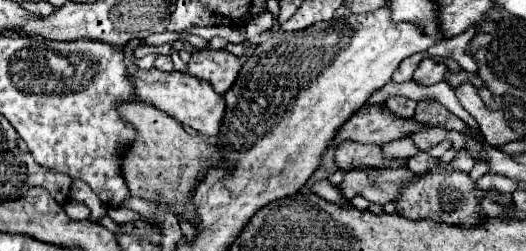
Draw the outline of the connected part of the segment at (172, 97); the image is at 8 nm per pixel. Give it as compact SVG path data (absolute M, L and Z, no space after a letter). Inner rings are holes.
M138 68L134 74L130 74L128 82L134 88L134 94L140 102L152 104L154 108L170 114L180 124L190 126L190 128L198 130L200 134L208 134L208 136L218 134L224 104L222 104L222 96L216 94L206 80L194 78L184 72L176 72L176 70L174 72L160 72L156 68L152 68L152 70Z

